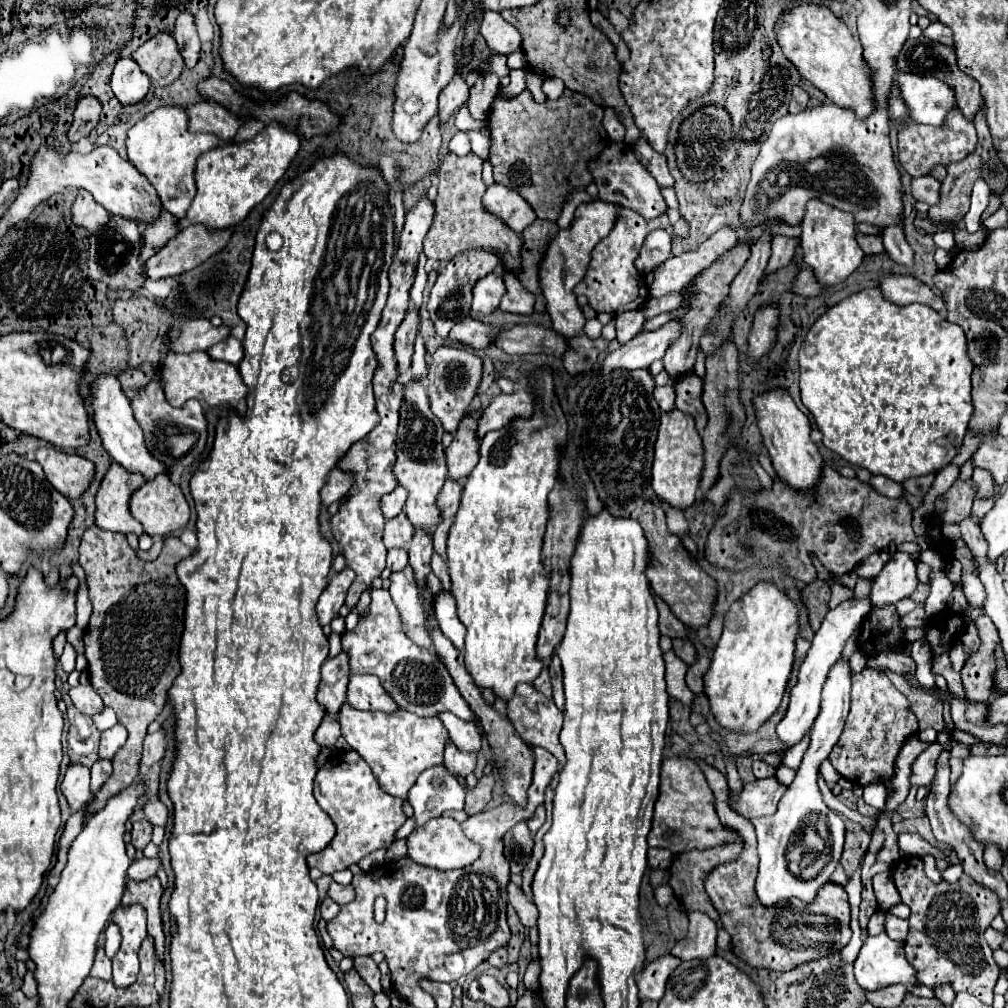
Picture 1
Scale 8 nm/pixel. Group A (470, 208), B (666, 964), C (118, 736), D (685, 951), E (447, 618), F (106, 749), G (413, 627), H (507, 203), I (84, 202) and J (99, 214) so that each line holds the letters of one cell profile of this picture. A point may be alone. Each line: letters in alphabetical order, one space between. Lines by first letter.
A
B
C F
D
E
G
H
I J

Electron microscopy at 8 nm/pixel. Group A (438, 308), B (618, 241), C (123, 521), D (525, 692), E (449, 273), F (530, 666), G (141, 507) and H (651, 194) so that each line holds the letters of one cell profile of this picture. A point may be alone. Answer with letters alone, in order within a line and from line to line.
A E
B
C
D
F
G
H

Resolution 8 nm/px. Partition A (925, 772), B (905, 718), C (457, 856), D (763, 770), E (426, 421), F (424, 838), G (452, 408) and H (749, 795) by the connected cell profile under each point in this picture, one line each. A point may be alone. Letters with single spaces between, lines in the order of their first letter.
A
B
C F
D
E
G
H

